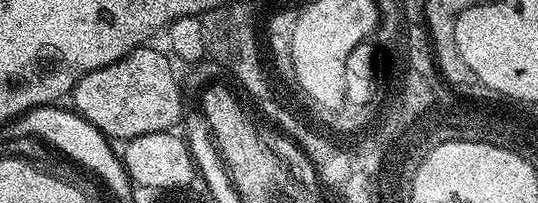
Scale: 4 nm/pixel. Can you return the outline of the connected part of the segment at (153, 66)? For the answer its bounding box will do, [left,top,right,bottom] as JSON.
[72,47,185,143]

